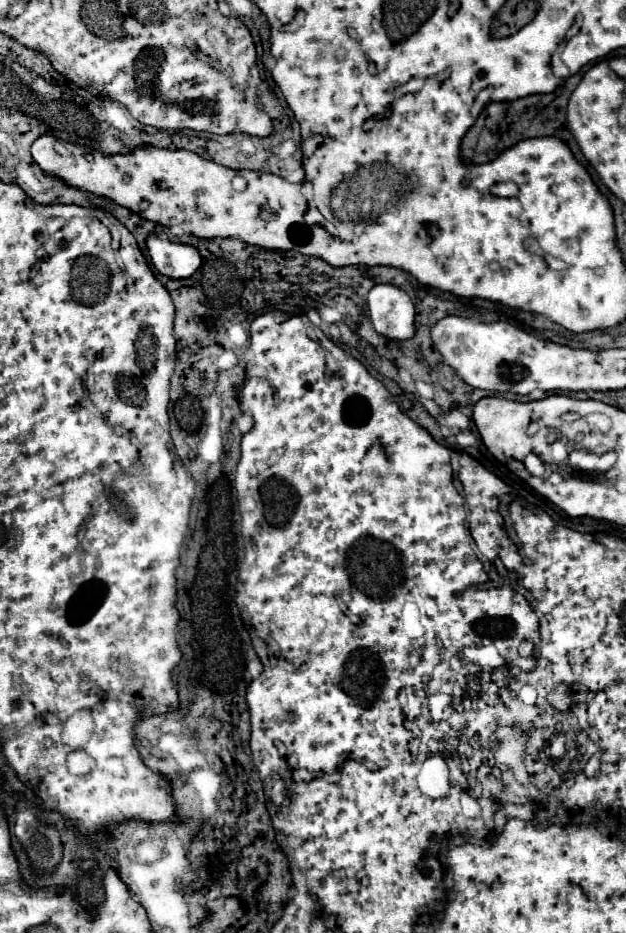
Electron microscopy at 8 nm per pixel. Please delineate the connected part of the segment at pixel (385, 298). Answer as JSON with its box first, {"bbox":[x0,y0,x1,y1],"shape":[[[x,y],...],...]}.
{"bbox":[367,285,415,341],"shape":[[[375,285],[367,295],[369,319],[377,333],[405,341],[415,333],[415,307],[411,297],[395,285]]]}

